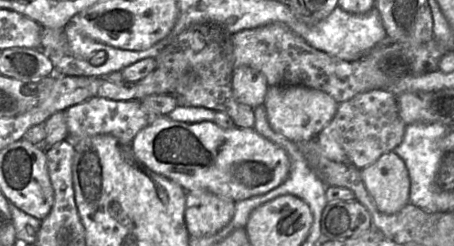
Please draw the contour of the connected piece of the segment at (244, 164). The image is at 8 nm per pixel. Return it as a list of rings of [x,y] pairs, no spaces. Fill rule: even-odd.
[[[159,115],[133,138],[135,157],[153,172],[171,179],[186,192],[210,191],[234,202],[262,195],[285,181],[290,160],[286,151],[253,128],[222,129],[212,121],[186,123]]]

